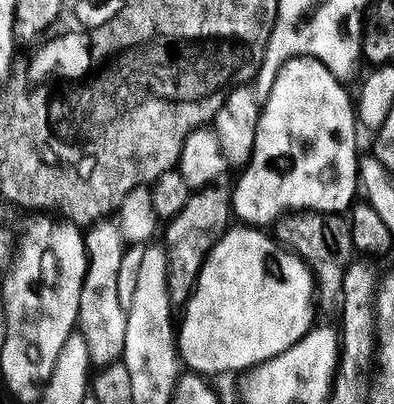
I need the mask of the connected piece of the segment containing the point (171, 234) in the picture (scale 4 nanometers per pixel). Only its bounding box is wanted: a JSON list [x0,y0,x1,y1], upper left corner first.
[163,186,234,306]

